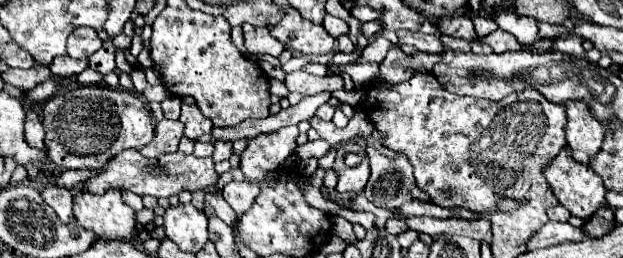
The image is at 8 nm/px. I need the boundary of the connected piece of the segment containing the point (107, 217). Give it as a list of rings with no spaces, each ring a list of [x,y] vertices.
[[[108,190],[102,196],[96,194],[76,194],[74,196],[76,222],[94,232],[102,240],[124,240],[134,242],[136,216],[130,206],[122,202],[120,190]]]

